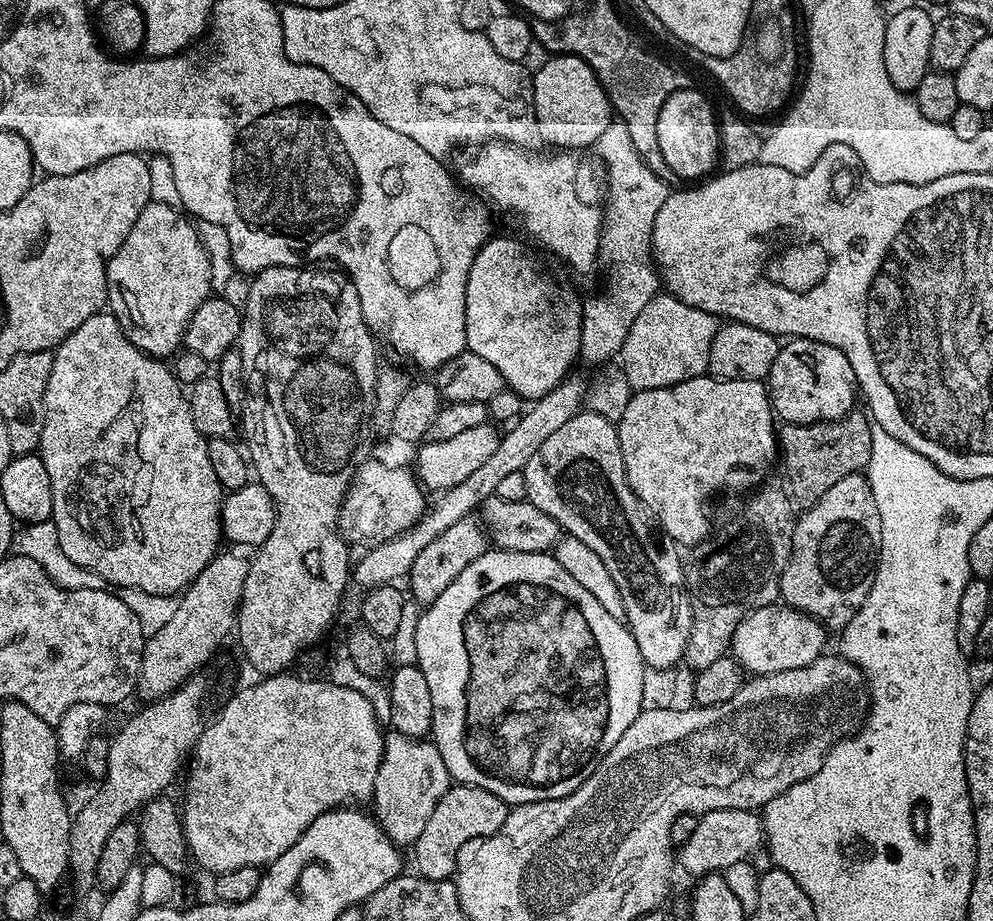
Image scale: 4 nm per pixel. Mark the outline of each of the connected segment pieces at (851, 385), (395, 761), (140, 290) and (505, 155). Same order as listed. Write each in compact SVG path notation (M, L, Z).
M789 339L774 359L773 368L766 377L766 387L773 413L784 424L840 420L853 411L856 396L858 400L856 375L846 354L817 340Z
M389 731L385 735L384 753L382 762L378 766L378 778L374 778L374 790L370 804L371 807L376 807L375 819L393 844L397 846L415 845L418 834L422 834L430 814L434 814L434 806L438 806L438 802L442 802L442 794L446 794L449 787L450 777L446 770L446 762L442 762L442 754L431 739L415 740L394 731Z
M149 202L142 214L138 214L138 222L134 222L130 234L126 234L126 242L108 260L107 307L122 326L126 338L147 356L171 357L181 347L194 310L209 299L211 292L210 258L200 241L197 225L179 207Z
M494 140L487 144L481 144L473 151L476 153L461 166L460 176L458 172L459 183L463 185L465 189L467 189L466 187L473 188L482 199L489 200L494 207L501 208L504 212L513 212L513 214L520 219L521 226L537 240L535 243L539 245L545 253L551 254L557 261L563 262L563 260L565 260L576 272L588 272L596 264L596 251L599 253L602 248L602 229L604 227L604 213L606 211L606 197L608 194L608 169L605 161L597 158L595 155L577 154L572 150L552 150L549 151L549 156L540 151L541 150L519 148L516 144L506 144L503 140Z

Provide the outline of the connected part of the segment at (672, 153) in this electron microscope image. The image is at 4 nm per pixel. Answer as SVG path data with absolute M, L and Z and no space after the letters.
M689 86L670 94L662 106L662 114L658 114L658 146L662 146L662 158L666 158L666 166L684 182L696 182L715 173L720 160L717 113L712 113L711 102L694 88Z

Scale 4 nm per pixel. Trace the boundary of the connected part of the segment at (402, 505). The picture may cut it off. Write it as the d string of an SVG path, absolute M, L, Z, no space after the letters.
M375 458L369 459L361 464L356 475L352 477L352 483L348 487L348 492L344 495L341 503L338 529L349 545L357 544L360 550L374 548L380 543L384 543L398 534L408 532L417 524L426 511L426 502L424 504L425 489L420 481L411 471L409 473L404 468L395 468L392 464L383 464Z

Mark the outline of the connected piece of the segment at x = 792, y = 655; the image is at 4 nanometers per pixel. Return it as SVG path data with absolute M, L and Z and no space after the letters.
M777 602L754 610L744 616L742 622L738 622L732 635L730 655L739 662L745 673L752 676L769 676L786 670L798 670L802 666L810 666L810 662L825 655L824 635L824 625L813 616Z

